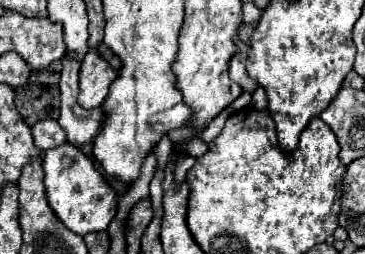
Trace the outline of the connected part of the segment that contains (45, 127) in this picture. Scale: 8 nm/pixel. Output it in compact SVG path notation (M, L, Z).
M57 120L37 122L31 130L33 130L35 146L41 150L49 150L59 144L65 144L65 130L57 124Z

